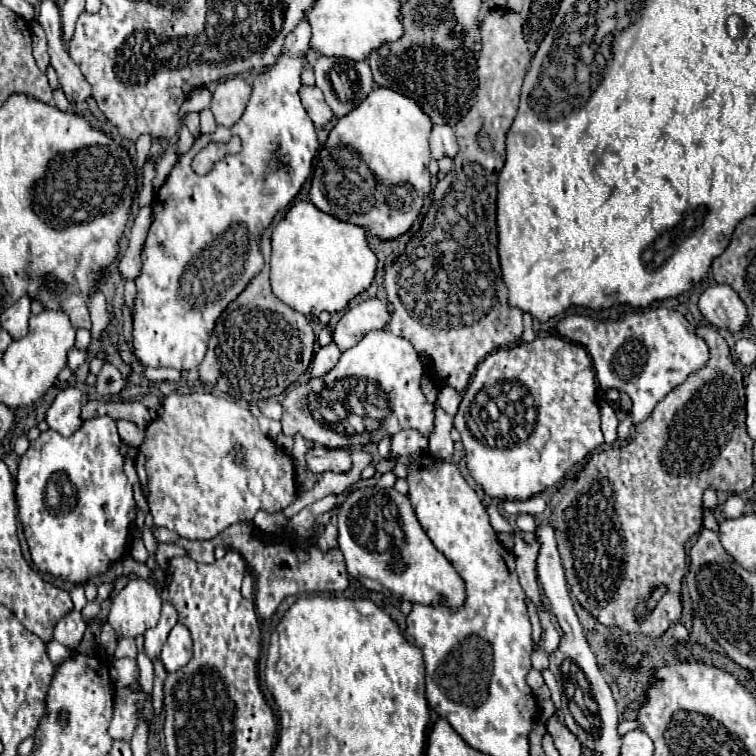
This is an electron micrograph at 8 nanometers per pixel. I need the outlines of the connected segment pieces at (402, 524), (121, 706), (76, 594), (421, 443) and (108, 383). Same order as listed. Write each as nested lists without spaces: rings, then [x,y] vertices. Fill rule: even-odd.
[[[373,486],[373,488],[359,488],[351,492],[337,512],[337,526],[339,526],[337,548],[345,558],[347,572],[355,580],[359,580],[367,590],[375,590],[397,600],[407,600],[411,604],[415,602],[433,604],[443,598],[447,598],[447,604],[451,608],[459,608],[463,604],[465,600],[463,580],[459,578],[451,562],[447,562],[447,558],[431,544],[429,536],[425,534],[425,530],[421,528],[415,516],[415,510],[409,498],[399,494],[395,488]]]
[[[117,690],[115,696],[115,712],[113,712],[113,720],[109,724],[107,734],[115,740],[123,738],[129,740],[133,736],[135,724],[137,724],[137,710],[135,710],[135,702],[143,702],[145,696],[143,692],[125,692],[125,690]]]
[[[79,585],[76,586],[70,592],[72,601],[73,601],[73,608],[74,610],[81,611],[85,605],[87,604],[87,599],[85,597],[84,588],[83,586]]]
[[[401,430],[393,436],[391,452],[395,456],[425,456],[429,454],[429,440],[417,430]]]
[[[105,362],[101,372],[97,374],[97,392],[101,396],[115,396],[121,392],[121,388],[125,386],[125,380],[121,376],[121,372],[111,364],[111,362]]]

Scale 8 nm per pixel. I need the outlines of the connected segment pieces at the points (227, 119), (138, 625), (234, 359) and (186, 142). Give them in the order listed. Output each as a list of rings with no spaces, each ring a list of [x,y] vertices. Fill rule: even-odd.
[[[227,78],[217,84],[211,100],[211,112],[219,126],[233,126],[245,112],[251,86],[243,78]]]
[[[133,578],[115,598],[107,622],[119,636],[139,636],[159,622],[161,598],[155,588],[143,580]]]
[[[271,230],[263,234],[261,250],[264,257],[261,274],[255,276],[237,296],[237,300],[225,308],[219,322],[215,324],[209,350],[199,366],[201,382],[247,402],[277,396],[291,386],[309,368],[315,344],[315,334],[309,320],[297,310],[291,310],[271,290]]]
[[[181,126],[179,142],[177,142],[177,154],[185,154],[193,146],[193,142],[195,142],[195,138],[189,134],[189,130],[185,126]]]

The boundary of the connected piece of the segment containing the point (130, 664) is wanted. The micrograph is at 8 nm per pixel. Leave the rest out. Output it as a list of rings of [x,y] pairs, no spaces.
[[[119,658],[111,662],[111,680],[115,682],[117,688],[125,688],[135,680],[137,674],[137,664],[131,658]]]

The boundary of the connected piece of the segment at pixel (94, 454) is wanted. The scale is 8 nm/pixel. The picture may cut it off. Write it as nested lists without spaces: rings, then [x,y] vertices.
[[[111,416],[85,420],[83,426],[69,438],[55,430],[45,430],[29,444],[29,450],[19,460],[17,472],[17,510],[23,532],[31,550],[31,558],[41,572],[49,572],[67,582],[85,582],[89,576],[99,576],[109,566],[127,554],[131,542],[131,526],[137,518],[133,486],[123,472],[123,456],[119,452],[121,438]]]

